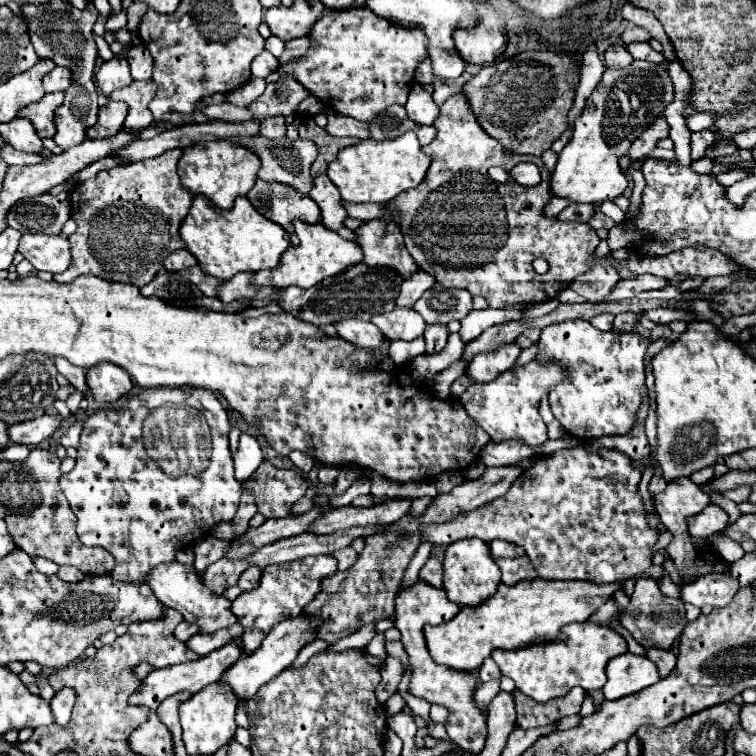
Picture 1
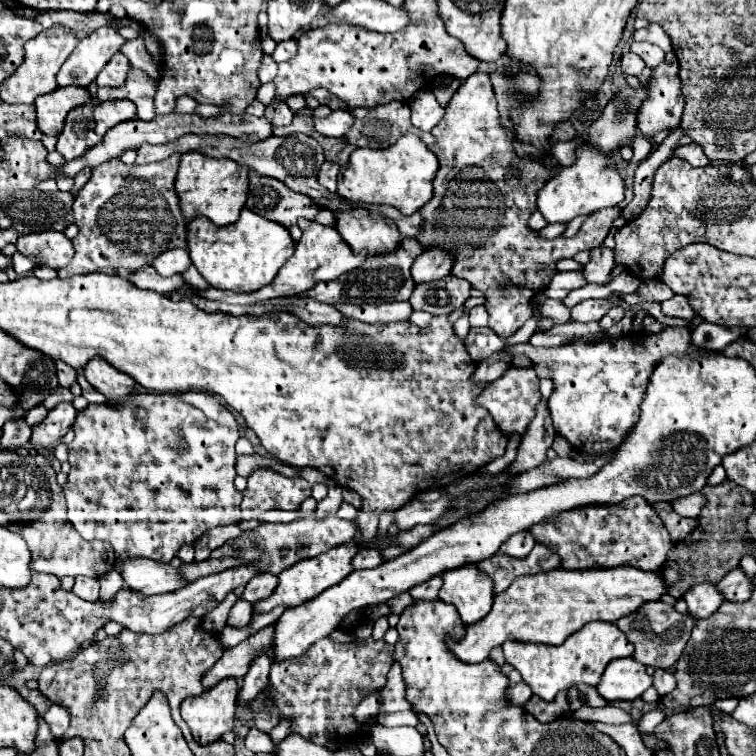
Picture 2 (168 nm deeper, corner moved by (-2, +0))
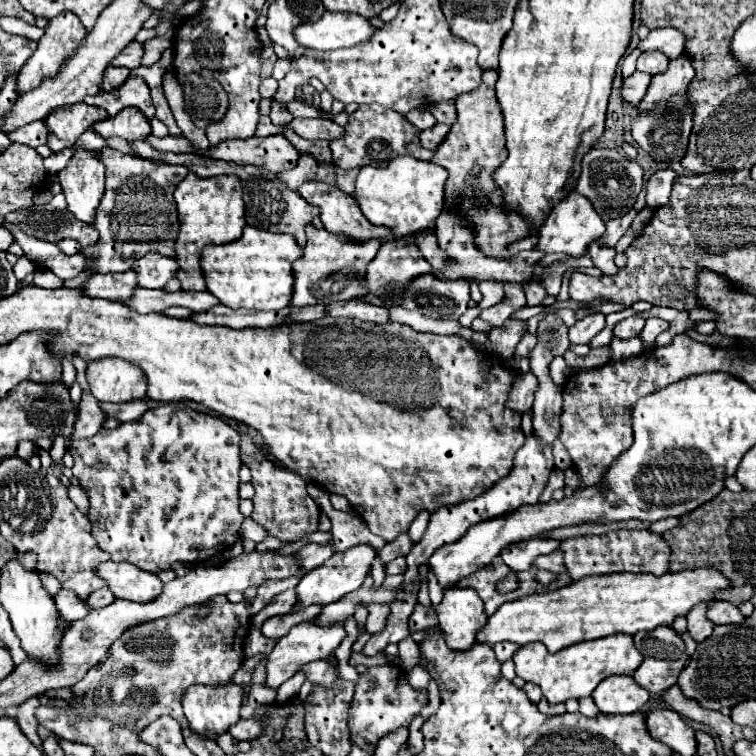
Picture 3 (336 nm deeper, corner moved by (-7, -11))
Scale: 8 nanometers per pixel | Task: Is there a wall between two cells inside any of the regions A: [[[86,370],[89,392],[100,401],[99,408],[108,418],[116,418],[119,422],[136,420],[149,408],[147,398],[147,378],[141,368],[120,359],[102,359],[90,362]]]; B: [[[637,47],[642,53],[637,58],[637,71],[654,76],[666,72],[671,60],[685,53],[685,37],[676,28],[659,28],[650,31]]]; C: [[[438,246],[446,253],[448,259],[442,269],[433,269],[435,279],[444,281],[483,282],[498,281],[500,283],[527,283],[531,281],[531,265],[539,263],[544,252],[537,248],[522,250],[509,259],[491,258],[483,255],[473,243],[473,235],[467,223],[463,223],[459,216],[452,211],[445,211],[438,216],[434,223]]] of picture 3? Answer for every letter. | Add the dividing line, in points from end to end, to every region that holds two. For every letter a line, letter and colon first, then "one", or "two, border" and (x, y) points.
A: two, border (144, 399), (126, 403), (100, 402)
B: two, border (641, 52), (659, 50), (670, 61)
C: one

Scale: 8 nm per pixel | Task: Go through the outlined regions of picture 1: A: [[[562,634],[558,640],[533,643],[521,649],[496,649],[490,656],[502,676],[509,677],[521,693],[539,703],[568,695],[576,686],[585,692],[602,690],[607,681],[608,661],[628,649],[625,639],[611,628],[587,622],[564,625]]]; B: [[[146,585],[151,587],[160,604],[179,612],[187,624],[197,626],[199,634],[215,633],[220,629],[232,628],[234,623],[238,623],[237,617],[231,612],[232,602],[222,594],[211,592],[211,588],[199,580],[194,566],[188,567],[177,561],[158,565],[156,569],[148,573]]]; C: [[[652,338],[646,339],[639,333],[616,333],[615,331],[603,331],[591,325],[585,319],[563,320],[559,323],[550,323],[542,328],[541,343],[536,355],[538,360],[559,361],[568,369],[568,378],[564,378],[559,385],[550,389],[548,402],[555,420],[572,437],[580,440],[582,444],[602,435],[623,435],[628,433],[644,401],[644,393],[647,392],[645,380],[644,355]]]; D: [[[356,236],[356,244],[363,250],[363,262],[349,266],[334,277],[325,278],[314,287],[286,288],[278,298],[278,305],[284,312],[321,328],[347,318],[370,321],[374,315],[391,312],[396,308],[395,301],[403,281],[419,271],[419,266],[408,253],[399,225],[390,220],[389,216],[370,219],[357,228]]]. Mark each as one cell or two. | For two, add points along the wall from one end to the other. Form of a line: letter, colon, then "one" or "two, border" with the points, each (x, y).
A: one
B: one
C: one
D: two, border (362, 263), (372, 267), (382, 266), (393, 269), (403, 280)

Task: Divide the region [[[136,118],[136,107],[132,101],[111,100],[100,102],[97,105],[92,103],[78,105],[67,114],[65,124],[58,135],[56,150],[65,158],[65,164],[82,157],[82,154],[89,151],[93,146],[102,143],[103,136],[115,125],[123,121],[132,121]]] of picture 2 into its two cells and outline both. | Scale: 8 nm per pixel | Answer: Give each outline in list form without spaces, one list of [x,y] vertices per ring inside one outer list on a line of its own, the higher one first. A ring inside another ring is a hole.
[[[111,100],[97,103],[93,107],[93,122],[95,132],[104,136],[112,127],[123,121],[132,121],[136,118],[136,107],[132,101]]]
[[[92,103],[78,105],[67,114],[56,143],[57,153],[65,158],[65,164],[82,157],[82,154],[103,141],[103,136],[94,130],[93,107]]]

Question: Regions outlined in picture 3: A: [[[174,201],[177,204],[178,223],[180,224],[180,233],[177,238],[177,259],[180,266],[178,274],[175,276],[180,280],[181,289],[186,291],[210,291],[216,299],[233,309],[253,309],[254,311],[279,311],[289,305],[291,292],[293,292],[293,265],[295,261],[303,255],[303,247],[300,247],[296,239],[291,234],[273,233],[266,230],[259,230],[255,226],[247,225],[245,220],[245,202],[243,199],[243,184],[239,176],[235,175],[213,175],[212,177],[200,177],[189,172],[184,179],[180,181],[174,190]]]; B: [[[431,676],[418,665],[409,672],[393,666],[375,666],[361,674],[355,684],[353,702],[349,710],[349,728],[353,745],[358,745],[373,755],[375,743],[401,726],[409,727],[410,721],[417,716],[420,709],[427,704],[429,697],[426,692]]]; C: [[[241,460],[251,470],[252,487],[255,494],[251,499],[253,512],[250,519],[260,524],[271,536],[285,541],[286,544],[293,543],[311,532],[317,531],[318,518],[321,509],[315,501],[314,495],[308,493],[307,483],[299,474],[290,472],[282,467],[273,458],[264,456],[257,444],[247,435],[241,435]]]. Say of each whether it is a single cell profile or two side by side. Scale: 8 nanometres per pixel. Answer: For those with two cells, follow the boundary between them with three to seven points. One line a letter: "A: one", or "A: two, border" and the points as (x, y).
A: two, border (246, 224), (238, 239), (227, 243), (209, 244), (202, 250), (199, 266), (207, 290)
B: two, border (407, 672), (405, 674), (406, 679), (415, 688), (425, 691)
C: one

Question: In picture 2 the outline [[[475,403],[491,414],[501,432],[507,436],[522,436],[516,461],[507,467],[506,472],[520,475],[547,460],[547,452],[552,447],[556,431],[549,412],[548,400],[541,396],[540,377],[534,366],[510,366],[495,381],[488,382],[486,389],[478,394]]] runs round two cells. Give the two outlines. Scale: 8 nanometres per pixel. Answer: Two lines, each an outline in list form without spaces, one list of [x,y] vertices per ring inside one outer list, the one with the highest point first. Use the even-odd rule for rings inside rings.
[[[510,366],[495,381],[488,382],[486,389],[478,394],[475,403],[491,414],[501,432],[507,436],[524,436],[529,422],[535,416],[535,408],[541,398],[540,377],[535,372],[534,366]]]
[[[541,398],[535,408],[535,416],[521,438],[516,461],[507,467],[506,472],[520,475],[543,464],[547,460],[548,449],[552,447],[555,437],[556,431],[549,412],[548,400]]]

